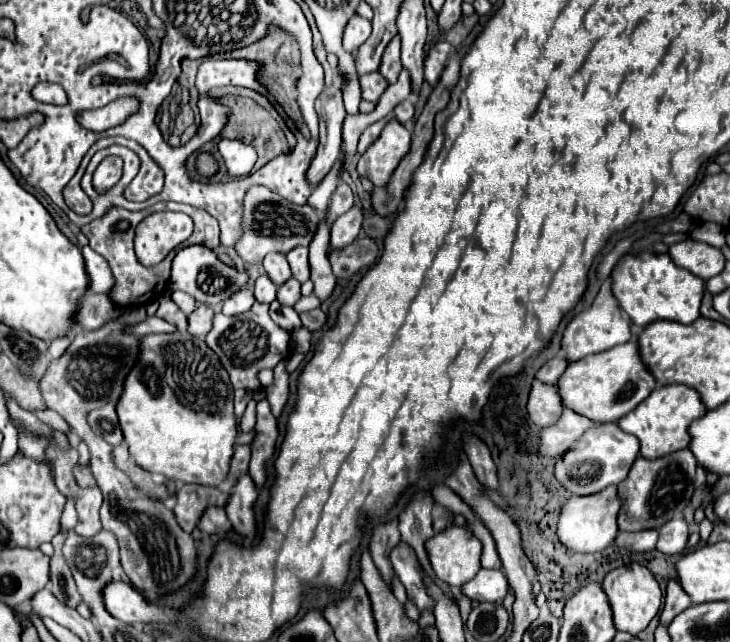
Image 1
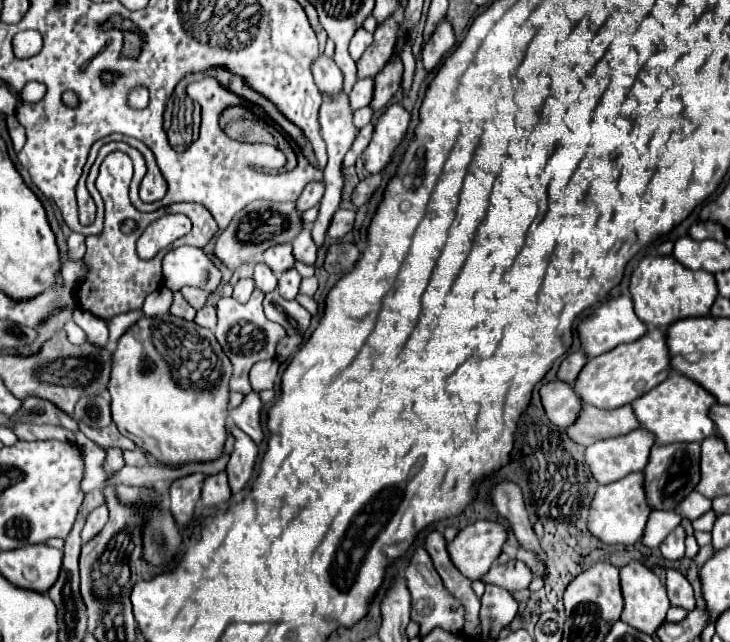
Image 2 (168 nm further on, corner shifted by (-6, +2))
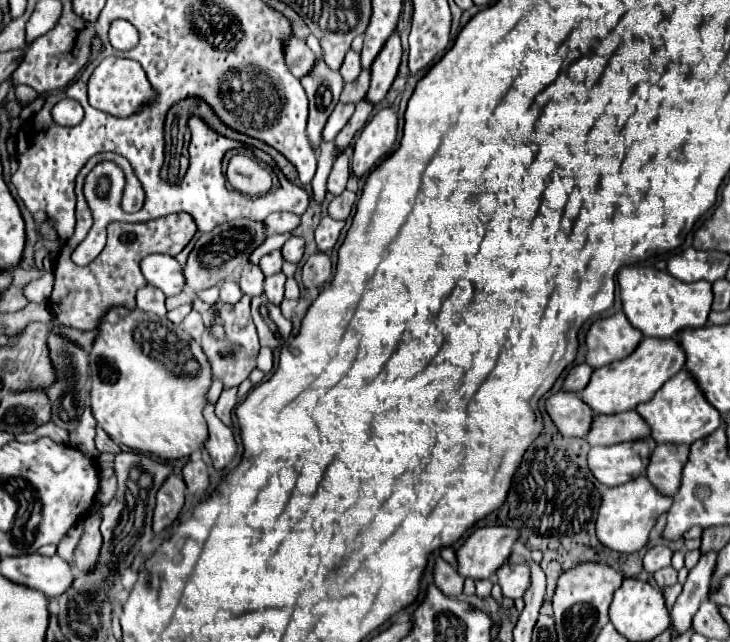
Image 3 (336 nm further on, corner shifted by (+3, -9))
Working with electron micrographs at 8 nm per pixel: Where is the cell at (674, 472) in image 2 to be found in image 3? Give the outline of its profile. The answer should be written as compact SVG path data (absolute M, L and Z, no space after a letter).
M659 444L647 468L647 478L655 490L663 496L673 498L681 486L681 472L689 456L687 444Z

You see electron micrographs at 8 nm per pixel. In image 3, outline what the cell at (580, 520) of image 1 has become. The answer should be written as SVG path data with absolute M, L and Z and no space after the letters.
M639 476L615 488L607 488L601 494L601 506L597 512L597 524L595 524L597 540L615 552L625 552L625 554L637 552L647 544L649 532L653 530L657 516L667 512L669 506L671 500L655 494L655 488L651 488L651 482L645 476Z

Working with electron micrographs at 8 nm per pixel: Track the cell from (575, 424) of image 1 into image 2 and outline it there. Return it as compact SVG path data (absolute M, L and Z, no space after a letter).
M584 405L578 421L566 431L570 433L570 439L586 447L600 439L630 433L636 427L640 427L640 421L636 421L636 415L632 413L630 405L624 405L620 409L610 409L610 411L596 409L594 405Z

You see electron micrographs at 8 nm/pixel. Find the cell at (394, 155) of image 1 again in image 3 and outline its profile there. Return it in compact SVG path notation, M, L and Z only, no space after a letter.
M393 108L379 110L361 130L355 142L351 168L355 176L367 174L383 158L393 152L397 140L397 114Z

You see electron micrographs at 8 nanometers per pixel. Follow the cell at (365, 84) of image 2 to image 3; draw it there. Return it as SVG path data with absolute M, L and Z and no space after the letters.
M337 104L333 114L327 120L327 128L323 130L323 140L335 140L337 134L343 130L343 126L349 122L349 118L355 112L355 104Z

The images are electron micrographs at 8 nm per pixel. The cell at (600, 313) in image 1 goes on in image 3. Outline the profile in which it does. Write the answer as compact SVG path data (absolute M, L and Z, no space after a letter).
M617 312L609 318L599 318L589 326L585 336L585 362L591 368L599 368L609 362L627 358L637 348L641 338L643 334L629 324L623 312Z

